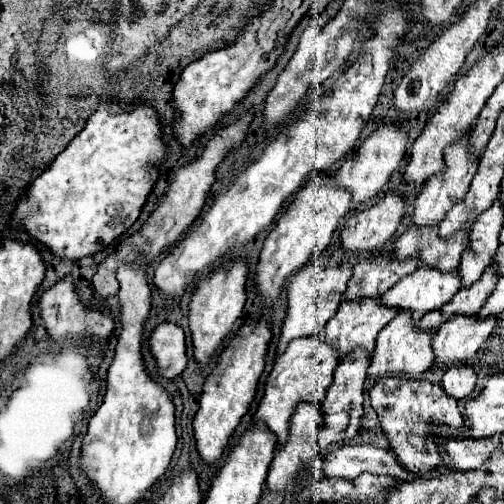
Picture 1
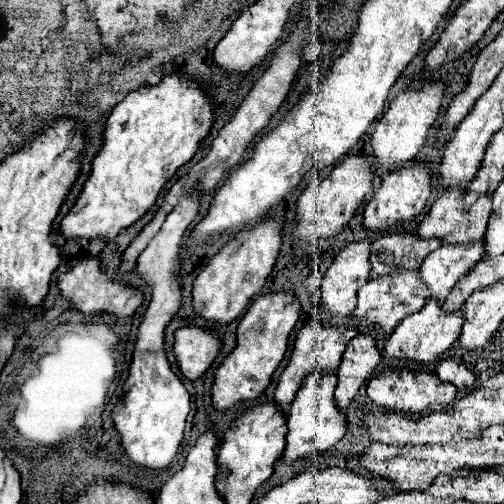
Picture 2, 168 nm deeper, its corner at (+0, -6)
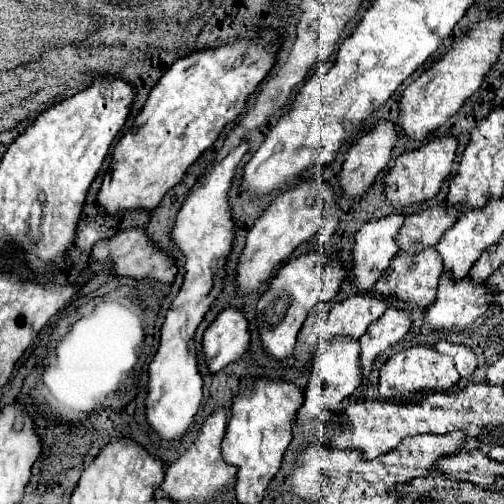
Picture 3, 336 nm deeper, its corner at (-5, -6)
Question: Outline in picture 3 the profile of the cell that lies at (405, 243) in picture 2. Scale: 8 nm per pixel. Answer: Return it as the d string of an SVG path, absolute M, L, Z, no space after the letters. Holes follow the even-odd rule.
M432 206L416 214L408 214L398 236L396 244L400 252L422 252L426 248L432 248L440 242L440 238L454 226L458 216L450 216L446 208Z

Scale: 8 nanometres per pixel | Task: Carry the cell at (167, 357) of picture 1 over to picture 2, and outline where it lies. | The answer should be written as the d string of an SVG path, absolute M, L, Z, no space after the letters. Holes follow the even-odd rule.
M179 328L175 334L175 356L185 378L197 380L215 362L223 342L217 330Z

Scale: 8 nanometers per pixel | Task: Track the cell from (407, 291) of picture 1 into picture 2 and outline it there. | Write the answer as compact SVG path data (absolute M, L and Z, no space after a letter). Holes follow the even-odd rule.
M485 240L469 244L469 248L461 244L443 244L421 264L421 278L429 286L431 294L443 302L453 290L455 282L475 266L475 262L481 258L481 252L485 252Z

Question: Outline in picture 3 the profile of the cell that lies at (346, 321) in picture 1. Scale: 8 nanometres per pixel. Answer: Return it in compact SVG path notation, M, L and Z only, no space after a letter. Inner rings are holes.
M434 248L424 250L420 254L396 254L390 262L388 270L382 274L382 278L374 284L374 292L378 292L382 298L406 302L416 308L428 308L436 300L438 290L438 278L444 272L442 260L438 260L438 252Z

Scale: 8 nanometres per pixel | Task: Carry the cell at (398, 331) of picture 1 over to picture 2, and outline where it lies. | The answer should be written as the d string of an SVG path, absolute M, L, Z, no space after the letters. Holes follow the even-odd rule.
M427 300L427 304L407 316L403 322L397 324L397 328L393 330L393 334L387 338L387 344L385 344L385 356L391 356L391 358L401 358L403 362L407 360L415 360L415 362L421 362L423 366L427 364L433 364L439 360L439 356L453 346L453 342L457 340L457 336L461 334L461 310L457 312L445 312L445 308L441 304L437 304L437 300Z

